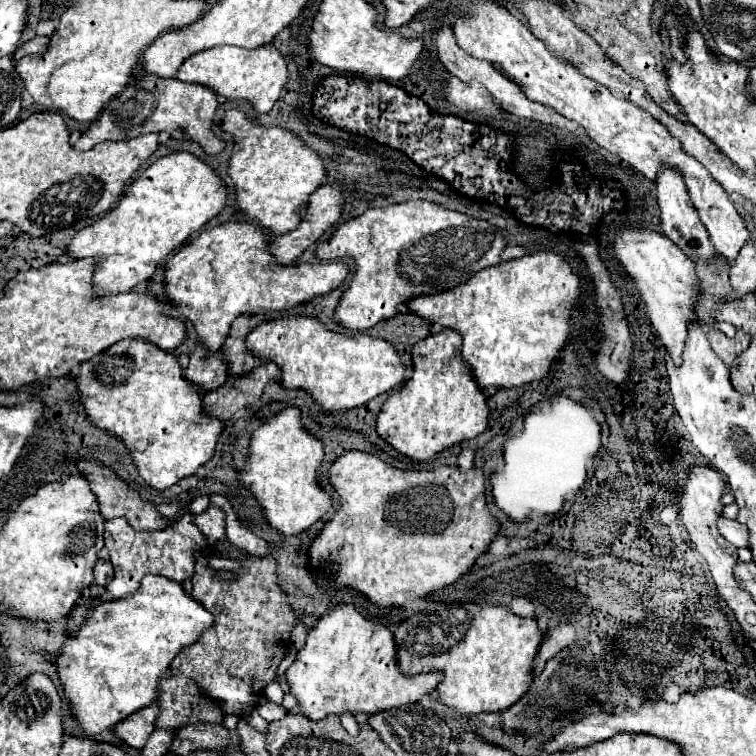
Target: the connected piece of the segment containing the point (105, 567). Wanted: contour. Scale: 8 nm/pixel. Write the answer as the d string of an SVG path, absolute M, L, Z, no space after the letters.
M98 562L94 566L94 580L98 584L102 584L102 586L106 586L108 580L112 580L112 574L114 574L114 570L112 570L110 562Z

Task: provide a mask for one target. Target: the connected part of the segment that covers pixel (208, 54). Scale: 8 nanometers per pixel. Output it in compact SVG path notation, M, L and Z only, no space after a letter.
M264 44L256 50L244 50L236 46L216 46L212 50L204 50L188 58L180 66L176 78L184 82L210 86L228 100L248 100L250 104L254 104L258 112L268 112L288 82L288 66L284 54L274 44Z

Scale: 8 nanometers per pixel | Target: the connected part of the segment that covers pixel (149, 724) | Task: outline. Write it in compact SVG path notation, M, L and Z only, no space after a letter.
M158 702L146 706L144 710L138 710L136 714L128 716L124 722L118 722L114 732L118 734L118 738L132 746L132 748L142 748L144 742L148 740L148 736L154 732L156 728L156 716L160 714L160 706Z

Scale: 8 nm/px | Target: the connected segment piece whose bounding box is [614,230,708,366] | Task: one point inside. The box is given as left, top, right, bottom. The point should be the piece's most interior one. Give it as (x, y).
(666, 277)

